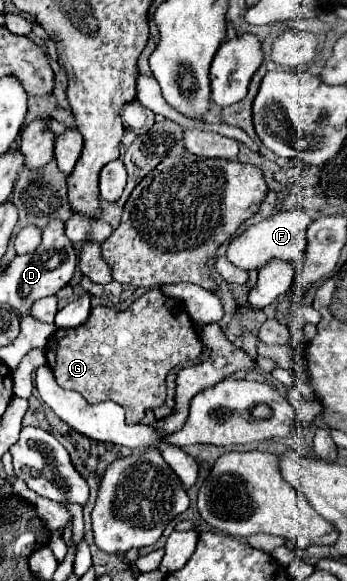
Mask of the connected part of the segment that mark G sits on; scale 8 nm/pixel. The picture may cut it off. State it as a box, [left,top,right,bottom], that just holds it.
[47,287,203,423]

